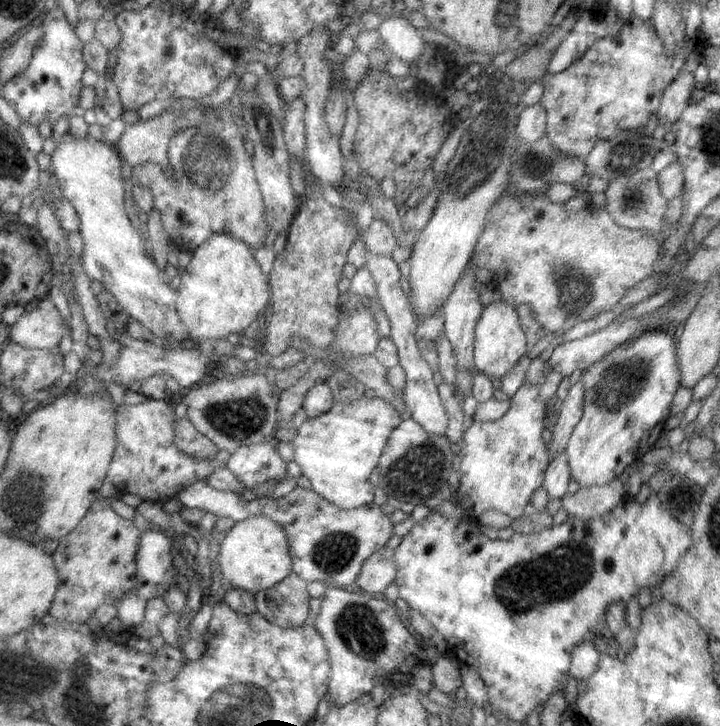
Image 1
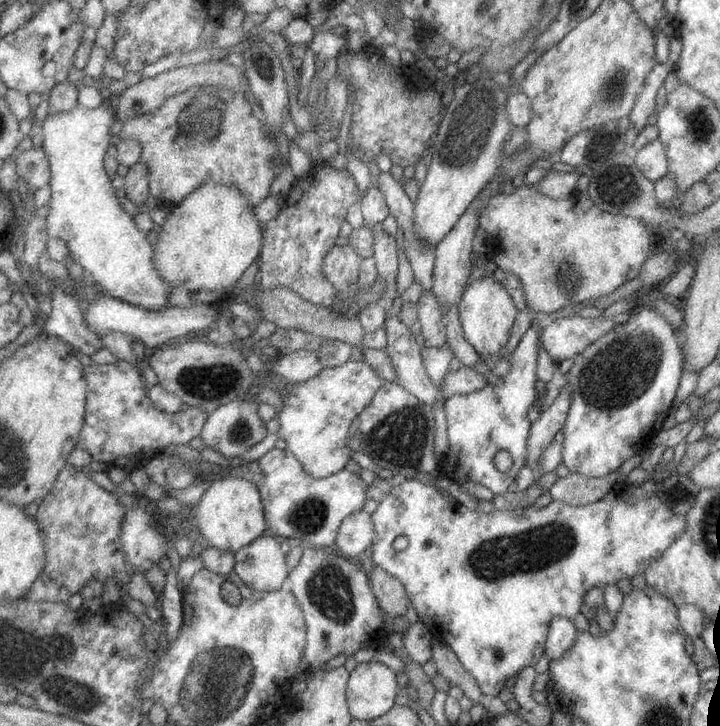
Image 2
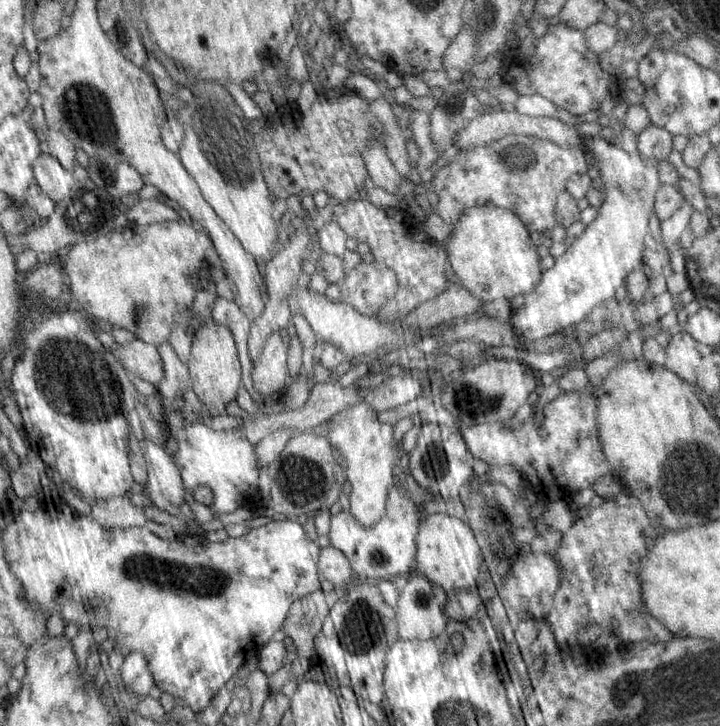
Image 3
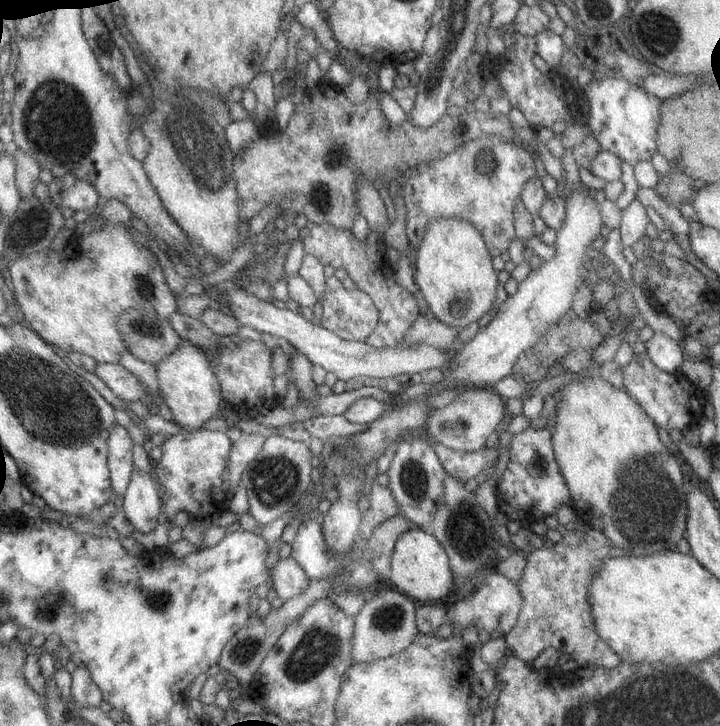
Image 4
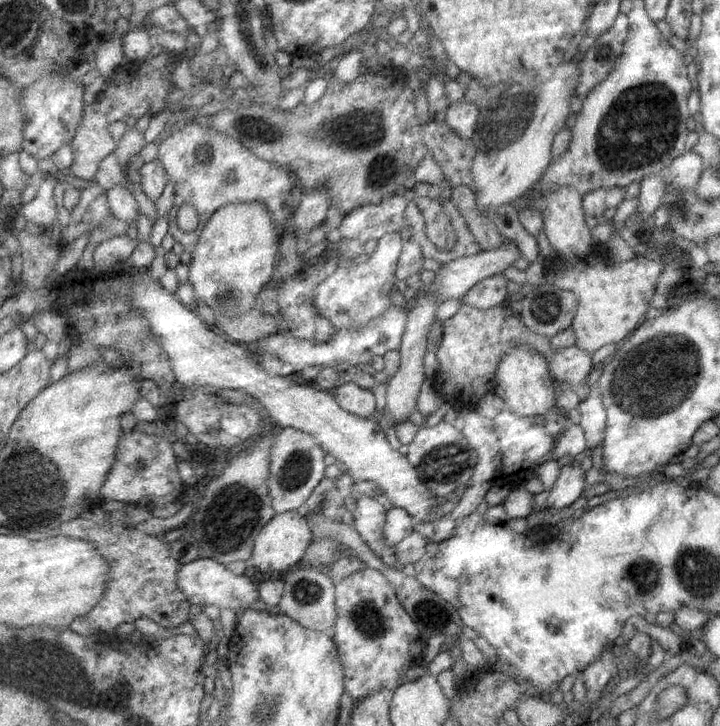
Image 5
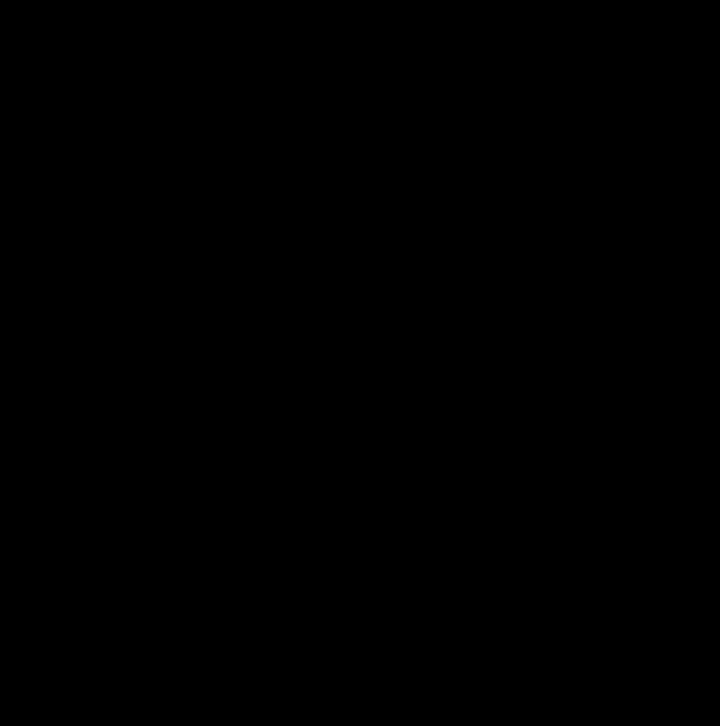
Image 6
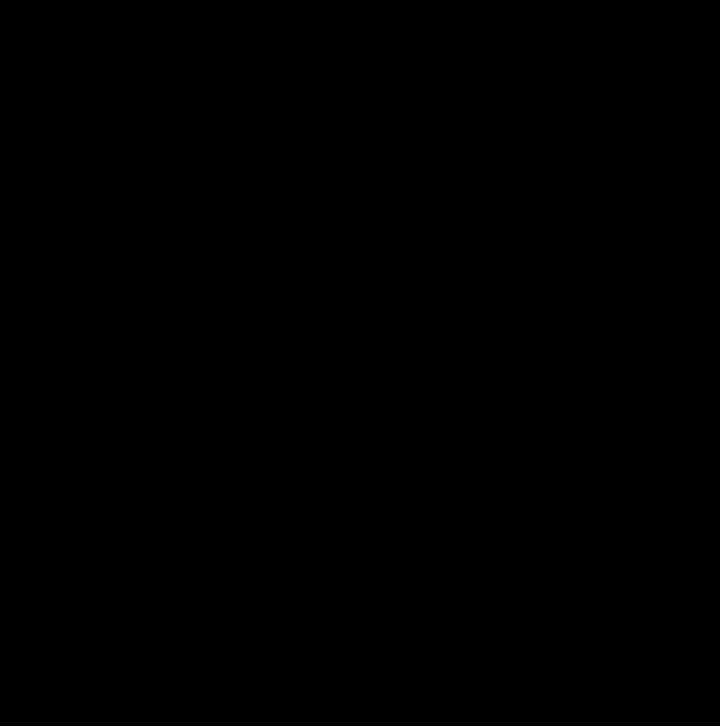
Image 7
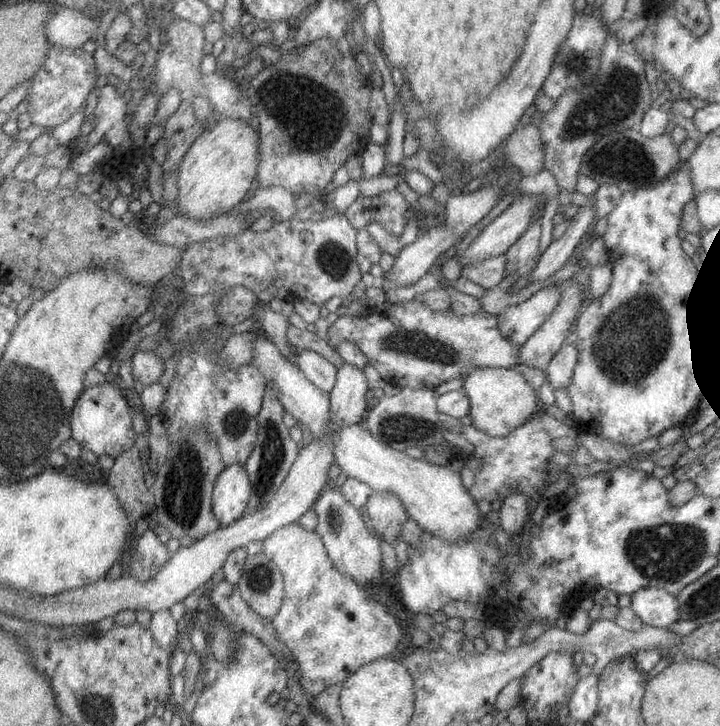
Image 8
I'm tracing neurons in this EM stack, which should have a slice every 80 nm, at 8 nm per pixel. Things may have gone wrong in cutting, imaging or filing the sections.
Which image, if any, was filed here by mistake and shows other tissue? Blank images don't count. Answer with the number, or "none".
none

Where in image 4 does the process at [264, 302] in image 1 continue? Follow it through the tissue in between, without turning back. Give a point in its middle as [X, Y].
[452, 267]

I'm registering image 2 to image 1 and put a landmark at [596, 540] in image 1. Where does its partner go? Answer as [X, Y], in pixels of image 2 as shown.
[581, 523]

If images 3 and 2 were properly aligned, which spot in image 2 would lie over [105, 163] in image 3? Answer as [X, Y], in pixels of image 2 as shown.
[597, 141]

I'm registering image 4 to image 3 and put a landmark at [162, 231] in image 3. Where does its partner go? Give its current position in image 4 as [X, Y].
[111, 243]

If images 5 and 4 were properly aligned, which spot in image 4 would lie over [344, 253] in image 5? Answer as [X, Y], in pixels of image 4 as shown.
[354, 273]

